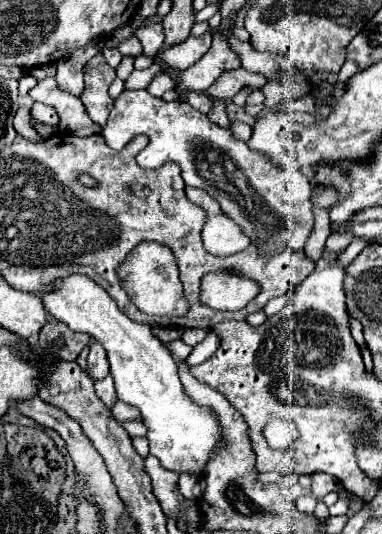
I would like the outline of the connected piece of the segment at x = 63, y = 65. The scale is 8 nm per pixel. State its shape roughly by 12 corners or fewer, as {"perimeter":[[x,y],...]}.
{"perimeter":[[90,40],[60,60],[60,88],[78,96],[84,90],[84,66],[100,50]]}

